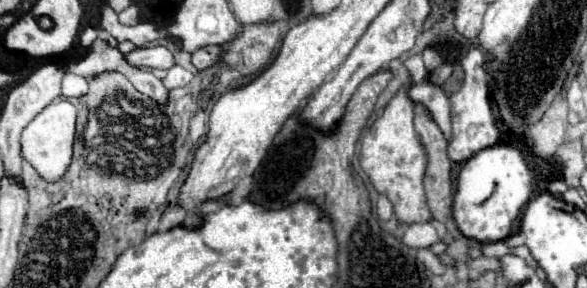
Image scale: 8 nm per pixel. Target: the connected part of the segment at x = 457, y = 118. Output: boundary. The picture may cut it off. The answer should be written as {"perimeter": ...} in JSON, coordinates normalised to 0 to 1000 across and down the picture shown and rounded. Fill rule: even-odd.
{"perimeter":[[[792,188],[785,208],[789,243],[792,243],[792,285],[785,309],[767,337],[772,486],[765,493],[761,528],[772,563],[785,563],[785,556],[792,563],[816,521],[830,507],[843,507],[853,472],[853,451],[847,444],[847,410],[836,382],[836,333],[833,333],[833,299],[836,285],[843,285],[843,271],[830,257],[830,243],[823,243],[826,215],[830,201],[823,188]]]}

